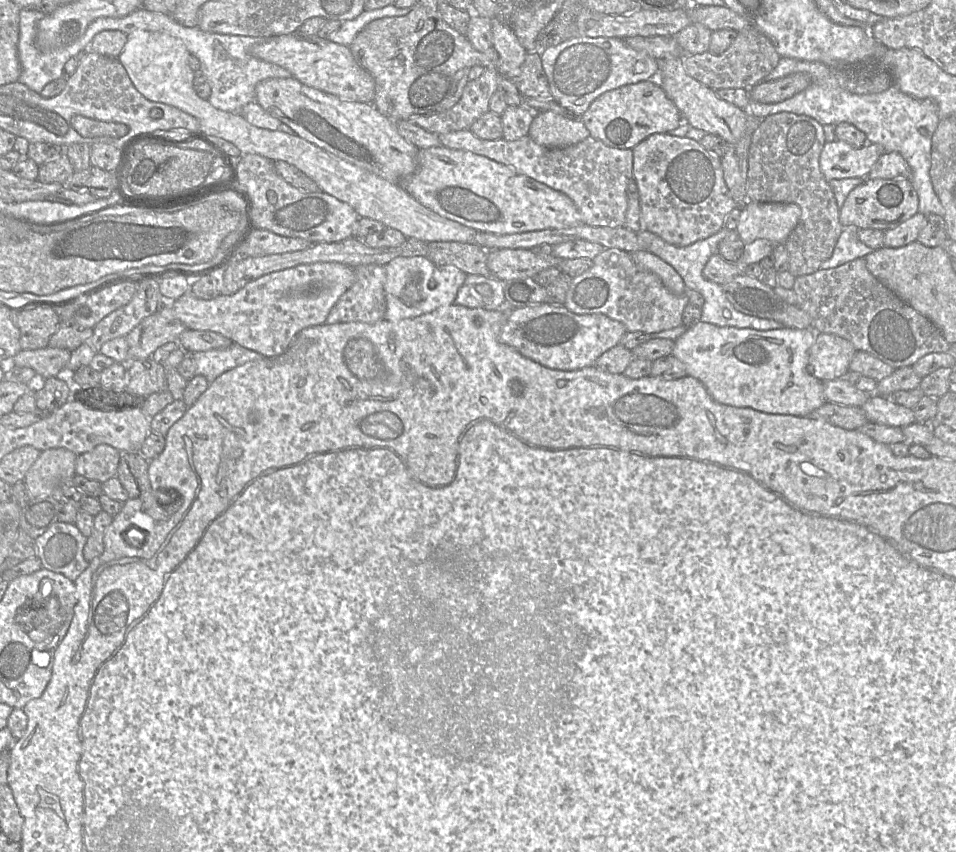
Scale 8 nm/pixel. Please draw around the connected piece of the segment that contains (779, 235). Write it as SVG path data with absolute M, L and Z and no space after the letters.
M746 202L740 209L735 231L744 244L757 239L782 244L801 214L800 208L793 203Z

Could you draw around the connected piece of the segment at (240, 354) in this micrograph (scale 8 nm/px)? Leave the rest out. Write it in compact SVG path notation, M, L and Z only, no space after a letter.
M234 342L227 348L201 351L188 355L192 356L196 365L196 375L204 376L209 384L235 367L264 358L258 352Z

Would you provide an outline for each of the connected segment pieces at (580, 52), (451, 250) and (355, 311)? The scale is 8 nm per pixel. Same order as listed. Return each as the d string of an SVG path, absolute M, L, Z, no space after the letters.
M575 36L540 50L540 56L553 99L577 116L582 116L601 94L656 78L660 68L658 60L631 48L624 39L617 37Z
M432 241L428 243L426 257L436 266L453 265L466 274L491 276L486 263L487 254L488 251L476 244L455 241Z
M384 265L358 266L355 268L355 273L355 282L335 305L340 322L376 323L385 319Z

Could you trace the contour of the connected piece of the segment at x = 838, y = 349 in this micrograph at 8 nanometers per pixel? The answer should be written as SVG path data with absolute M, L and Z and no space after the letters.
M816 333L807 371L823 382L845 377L856 351L849 340L839 335Z

